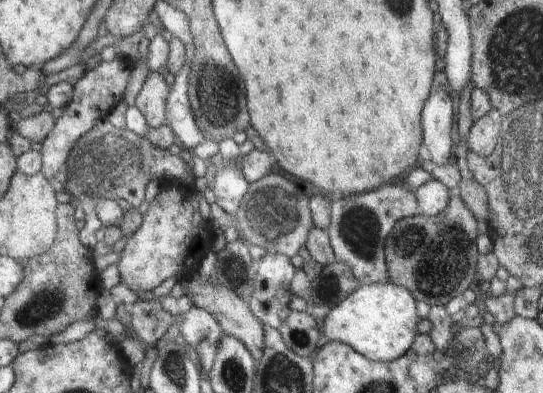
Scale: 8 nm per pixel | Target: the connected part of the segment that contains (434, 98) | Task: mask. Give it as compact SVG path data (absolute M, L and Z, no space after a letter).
M436 89L426 102L422 124L425 127L425 143L431 160L435 164L452 163L452 124L454 122L454 106L448 91Z

